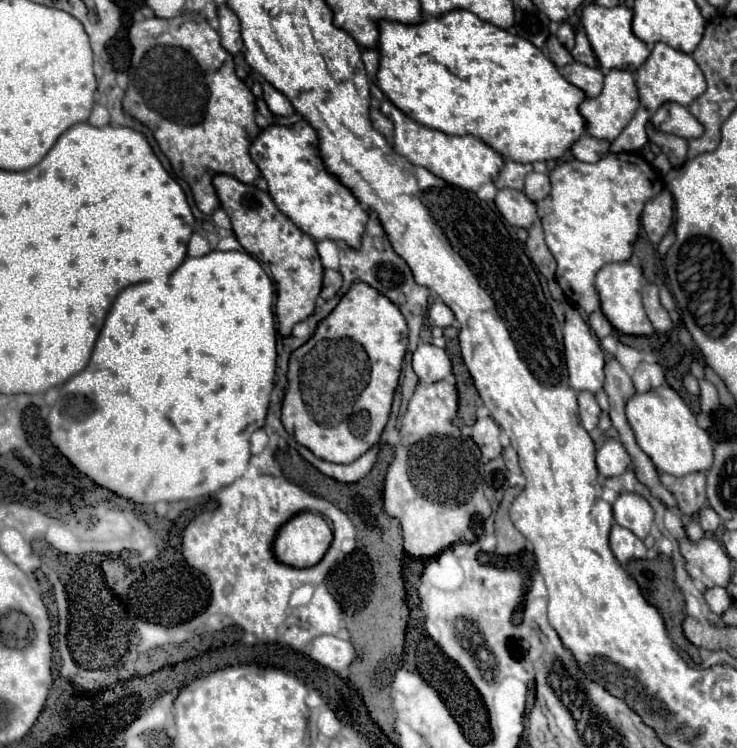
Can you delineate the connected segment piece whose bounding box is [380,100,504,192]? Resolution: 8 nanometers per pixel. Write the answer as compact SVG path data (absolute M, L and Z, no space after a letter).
M388 100L382 102L380 110L394 124L394 140L392 140L394 150L400 156L404 156L408 162L412 162L416 166L424 166L426 170L430 170L434 176L446 180L448 184L460 186L470 192L476 192L484 182L494 182L498 178L498 174L504 166L504 158L496 150L492 150L488 144L484 144L482 140L478 140L474 136L448 136L440 130L426 128L426 126L414 122L412 118L408 118L404 112L400 112Z

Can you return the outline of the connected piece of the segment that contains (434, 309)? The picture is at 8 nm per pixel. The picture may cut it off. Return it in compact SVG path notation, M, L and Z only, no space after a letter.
M436 300L430 306L430 312L428 312L428 324L430 326L440 326L440 328L452 326L454 324L454 312L442 300Z

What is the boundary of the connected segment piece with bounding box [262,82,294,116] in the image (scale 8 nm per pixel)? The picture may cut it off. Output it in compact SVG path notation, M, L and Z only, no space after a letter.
M264 82L262 90L264 90L262 96L264 96L264 100L266 100L266 104L268 104L272 114L278 114L278 116L290 116L290 114L294 114L294 108L292 108L290 100L282 92L278 92L272 84Z

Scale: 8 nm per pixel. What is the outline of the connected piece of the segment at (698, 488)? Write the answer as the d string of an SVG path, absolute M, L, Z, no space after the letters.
M696 472L682 478L662 474L662 484L674 494L678 510L684 516L694 516L706 506L706 476Z

